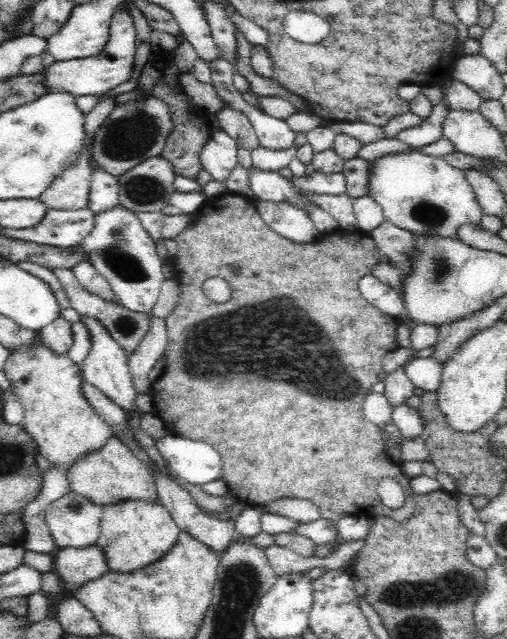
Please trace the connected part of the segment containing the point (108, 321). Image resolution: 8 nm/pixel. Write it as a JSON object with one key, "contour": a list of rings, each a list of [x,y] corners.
{"contour":[[[53,269],[56,277],[60,280],[62,287],[66,290],[68,299],[70,300],[71,306],[86,318],[94,318],[103,325],[103,329],[109,334],[109,337],[117,341],[127,354],[132,353],[139,343],[150,333],[150,313],[140,313],[138,311],[130,311],[126,309],[120,303],[114,303],[113,301],[106,301],[101,297],[90,293],[86,288],[82,287],[76,276],[72,273],[71,269]]]}

